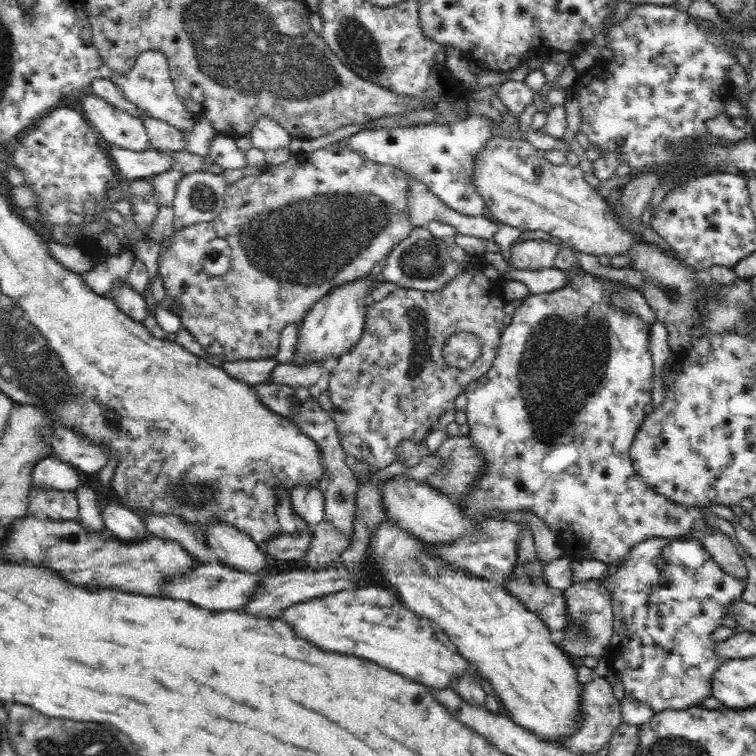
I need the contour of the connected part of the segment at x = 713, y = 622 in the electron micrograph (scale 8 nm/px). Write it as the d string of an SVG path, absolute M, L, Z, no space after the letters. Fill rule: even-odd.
M650 536L646 540L641 540L634 546L631 553L624 561L623 569L615 570L615 573L607 580L607 587L613 592L614 596L614 613L616 620L614 622L614 634L611 642L607 647L606 660L611 670L617 672L625 686L625 696L628 698L637 698L654 708L656 712L668 708L682 710L686 706L701 704L701 701L711 696L709 692L709 682L713 671L722 663L718 657L712 653L715 642L711 639L711 633L720 626L722 620L722 611L725 607L733 602L734 599L741 599L743 592L746 590L746 580L739 576L734 576L726 572L719 562L712 558L712 554L704 548L700 540L694 538L680 537L679 539L668 538L664 536Z

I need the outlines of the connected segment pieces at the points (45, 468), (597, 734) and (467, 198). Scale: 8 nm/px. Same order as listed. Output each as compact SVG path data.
M54 452L43 458L35 468L33 484L47 484L60 490L75 490L84 480L84 473L61 454Z
M595 674L593 680L583 686L583 709L587 714L587 720L583 722L583 728L579 733L572 737L570 742L566 742L565 746L578 754L596 755L604 745L609 745L613 732L623 723L622 701L614 696L614 690L607 678L600 678Z
M460 118L452 123L434 122L424 128L408 130L361 130L350 137L352 147L376 162L408 169L450 207L466 216L482 216L486 210L483 199L470 186L468 174L473 170L473 155L491 138L489 126L481 118Z

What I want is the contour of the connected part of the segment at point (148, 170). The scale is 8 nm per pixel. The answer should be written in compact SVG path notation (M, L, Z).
M109 146L112 159L116 162L123 178L153 179L177 165L169 156L159 153L156 149L134 151Z

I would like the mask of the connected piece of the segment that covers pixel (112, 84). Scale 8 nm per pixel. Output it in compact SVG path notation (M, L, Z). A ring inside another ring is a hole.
M100 75L98 78L94 78L90 87L98 95L105 98L110 104L113 104L116 108L123 110L130 114L133 118L140 118L142 122L146 118L150 118L150 114L137 104L134 104L127 96L123 86L117 80L116 75Z

